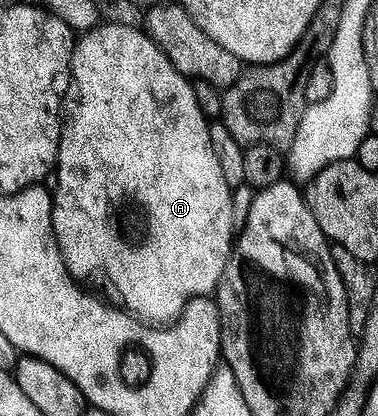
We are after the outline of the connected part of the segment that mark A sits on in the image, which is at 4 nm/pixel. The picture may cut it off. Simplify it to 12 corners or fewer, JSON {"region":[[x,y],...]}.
{"region":[[79,33],[52,228],[147,324],[217,291],[232,188],[191,79]]}

